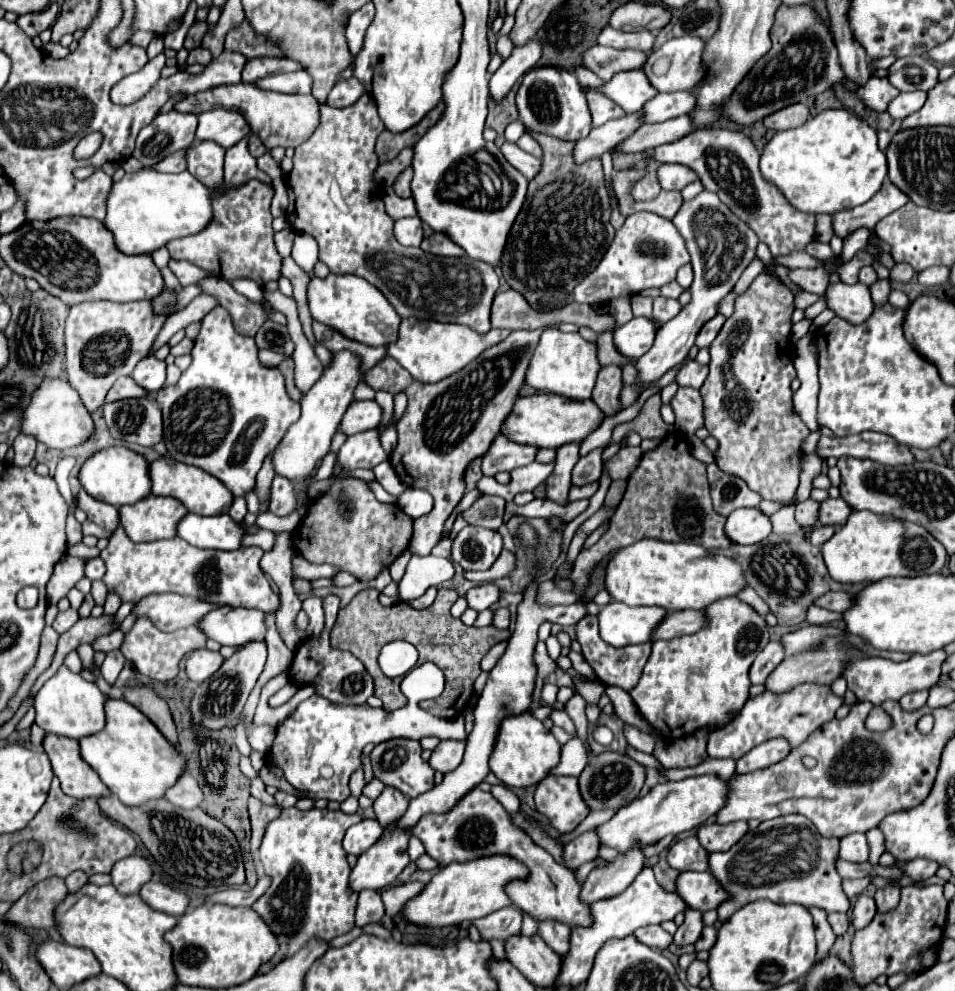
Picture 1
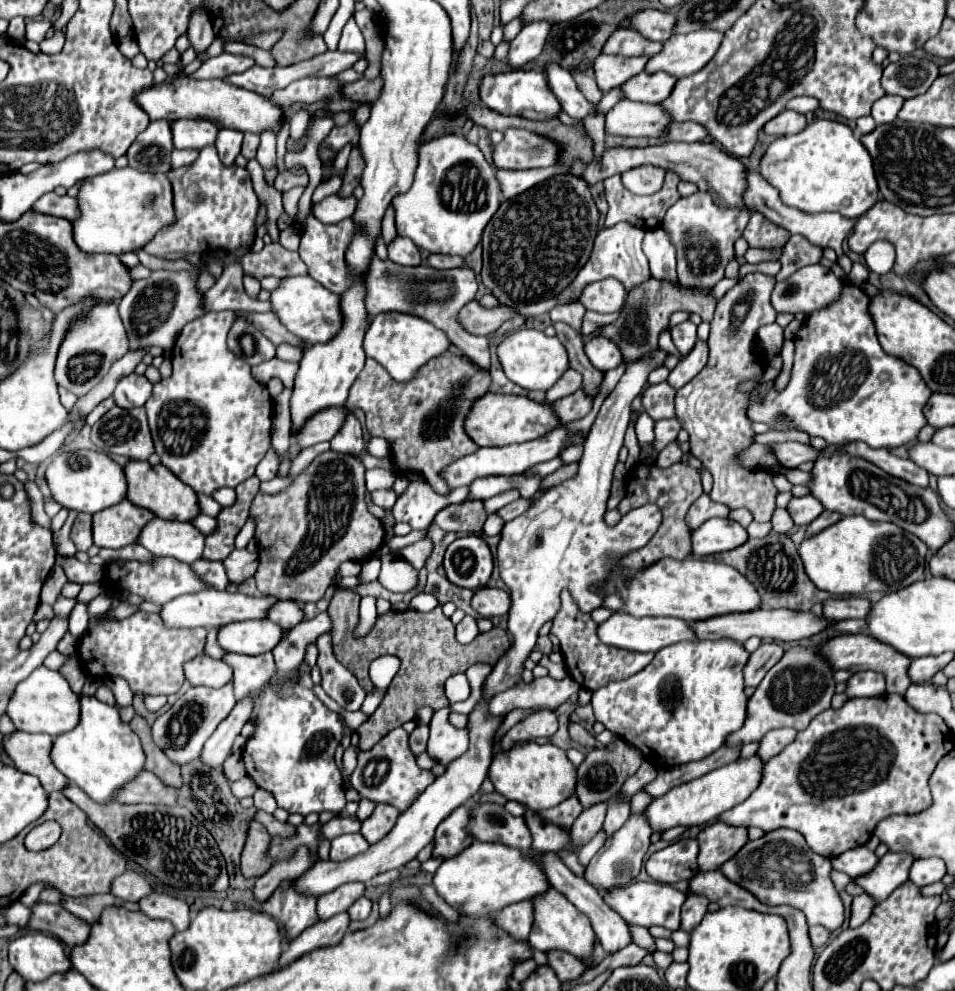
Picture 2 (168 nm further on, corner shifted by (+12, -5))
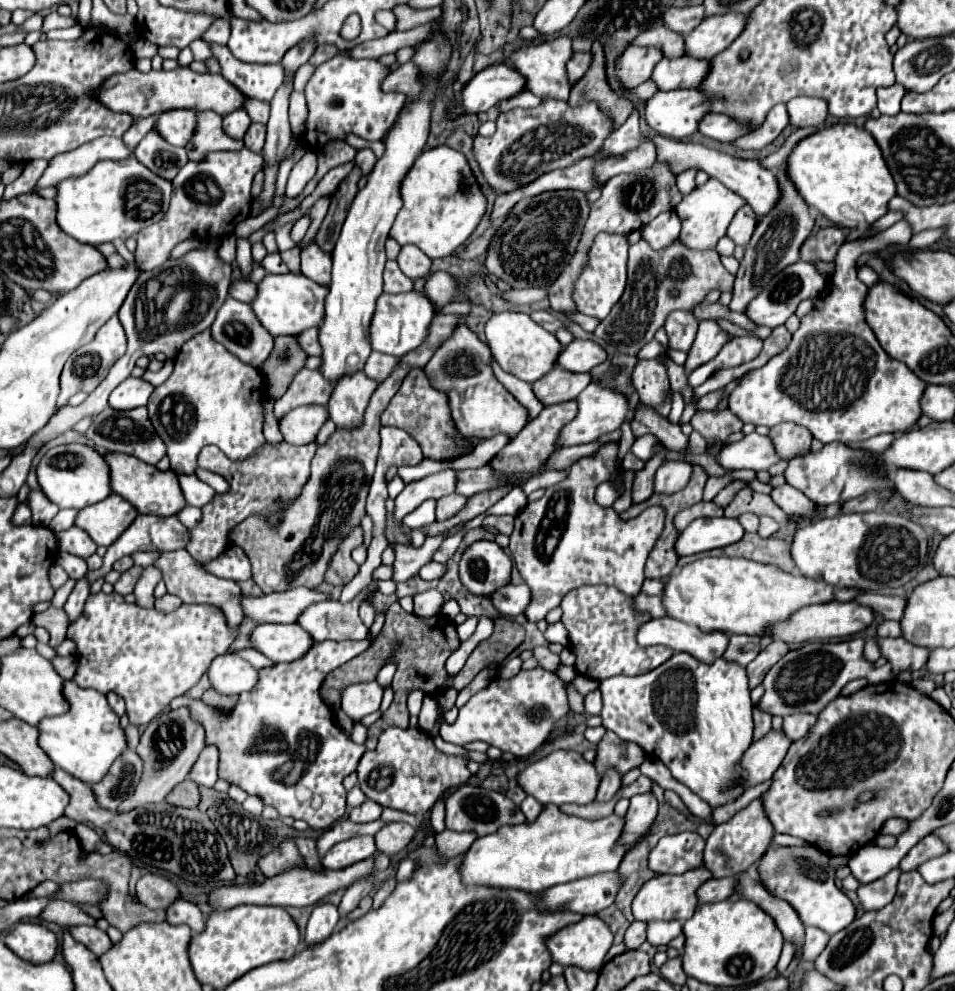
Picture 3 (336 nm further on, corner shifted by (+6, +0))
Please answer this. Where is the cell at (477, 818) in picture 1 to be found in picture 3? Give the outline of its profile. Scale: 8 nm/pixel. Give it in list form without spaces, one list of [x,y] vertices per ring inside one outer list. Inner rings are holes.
[[[594,914],[568,924],[556,934],[546,938],[552,960],[562,966],[578,966],[582,970],[600,970],[604,954],[612,946],[612,932]]]

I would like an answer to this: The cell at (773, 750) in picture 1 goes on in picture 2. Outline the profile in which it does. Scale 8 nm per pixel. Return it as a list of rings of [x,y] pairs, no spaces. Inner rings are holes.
[[[774,729],[768,731],[760,743],[758,755],[762,757],[762,761],[768,761],[772,757],[776,757],[786,745],[790,745],[796,739],[796,729]]]

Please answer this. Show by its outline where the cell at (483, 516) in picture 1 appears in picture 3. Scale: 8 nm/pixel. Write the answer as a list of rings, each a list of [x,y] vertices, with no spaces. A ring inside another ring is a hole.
[[[460,494],[440,498],[438,504],[436,504],[436,520],[446,522],[446,520],[454,518],[466,506],[466,502],[468,502],[468,498],[466,496],[460,496]]]

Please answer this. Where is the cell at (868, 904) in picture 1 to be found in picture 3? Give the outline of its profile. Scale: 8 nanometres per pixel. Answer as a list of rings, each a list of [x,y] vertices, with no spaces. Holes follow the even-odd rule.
[[[894,868],[884,878],[878,878],[866,886],[860,886],[858,900],[860,900],[862,908],[868,912],[868,910],[880,910],[882,906],[890,904],[896,894],[898,876],[900,876],[900,872],[898,872],[898,868]]]

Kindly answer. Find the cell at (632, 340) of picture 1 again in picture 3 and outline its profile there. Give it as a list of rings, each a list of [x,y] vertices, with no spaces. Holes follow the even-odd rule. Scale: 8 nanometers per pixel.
[[[574,340],[558,358],[558,364],[570,372],[590,372],[594,366],[606,362],[606,350],[594,340]]]

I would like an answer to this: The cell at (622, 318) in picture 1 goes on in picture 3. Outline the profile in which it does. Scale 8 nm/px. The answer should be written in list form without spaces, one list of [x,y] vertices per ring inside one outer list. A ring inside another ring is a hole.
[[[600,234],[592,248],[590,248],[590,262],[582,270],[580,278],[576,280],[576,290],[574,290],[574,302],[582,314],[596,316],[596,318],[606,318],[612,306],[620,300],[624,286],[626,286],[626,262],[628,262],[628,244],[626,236],[622,234]]]

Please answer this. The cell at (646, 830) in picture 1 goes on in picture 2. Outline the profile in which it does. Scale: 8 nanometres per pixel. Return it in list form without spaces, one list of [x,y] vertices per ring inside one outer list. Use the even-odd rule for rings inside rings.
[[[752,755],[748,759],[740,759],[740,761],[728,763],[720,769],[714,769],[694,781],[680,785],[680,787],[674,787],[666,795],[652,799],[652,803],[646,807],[646,813],[648,813],[646,817],[650,821],[650,827],[654,831],[666,831],[676,825],[692,827],[692,825],[702,825],[702,823],[714,821],[720,813],[724,813],[724,811],[732,809],[734,805],[742,803],[744,799],[748,799],[748,795],[760,783],[762,767],[764,767],[764,763],[760,761],[760,757]]]

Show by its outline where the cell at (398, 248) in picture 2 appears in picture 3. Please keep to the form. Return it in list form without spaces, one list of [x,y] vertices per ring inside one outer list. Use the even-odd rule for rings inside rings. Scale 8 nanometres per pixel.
[[[412,244],[402,246],[402,250],[400,250],[400,254],[398,254],[396,260],[398,260],[402,272],[408,278],[412,278],[412,280],[416,280],[420,276],[428,276],[430,264],[432,264],[430,258],[420,248],[414,248]]]

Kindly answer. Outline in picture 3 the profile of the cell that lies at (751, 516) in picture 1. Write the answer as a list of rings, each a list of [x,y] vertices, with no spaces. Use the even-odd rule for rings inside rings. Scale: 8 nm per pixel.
[[[698,518],[676,540],[680,556],[700,554],[714,548],[724,548],[738,542],[744,536],[744,528],[736,518]]]

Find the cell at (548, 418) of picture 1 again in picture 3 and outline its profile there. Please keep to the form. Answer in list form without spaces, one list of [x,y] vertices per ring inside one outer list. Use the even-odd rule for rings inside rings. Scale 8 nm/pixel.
[[[460,324],[458,332],[442,346],[444,348],[438,348],[424,368],[430,376],[430,382],[450,396],[452,416],[462,436],[480,440],[494,438],[498,434],[506,434],[510,440],[518,436],[518,432],[528,424],[528,410],[494,378],[490,368],[490,348],[480,342],[464,324]]]

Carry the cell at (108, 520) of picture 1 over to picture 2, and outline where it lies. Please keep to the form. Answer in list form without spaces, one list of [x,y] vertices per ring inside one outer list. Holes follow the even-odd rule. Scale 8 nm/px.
[[[78,513],[70,537],[78,551],[88,551],[92,547],[92,515],[90,513]]]

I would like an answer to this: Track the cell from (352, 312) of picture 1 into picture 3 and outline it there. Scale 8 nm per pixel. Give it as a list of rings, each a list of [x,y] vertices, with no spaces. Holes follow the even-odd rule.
[[[266,274],[258,284],[258,298],[252,302],[252,308],[264,328],[272,334],[298,334],[308,328],[320,326],[324,320],[324,298],[328,294],[326,286],[316,284],[304,274]]]

